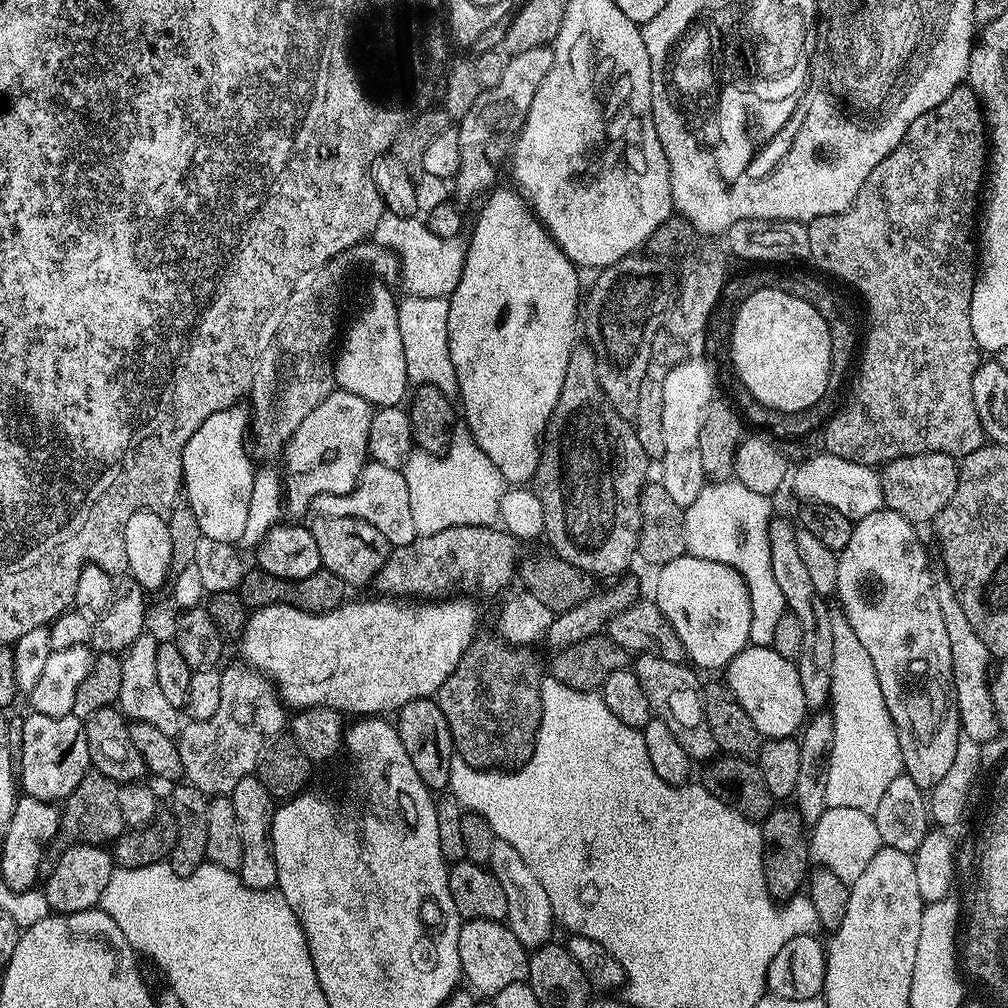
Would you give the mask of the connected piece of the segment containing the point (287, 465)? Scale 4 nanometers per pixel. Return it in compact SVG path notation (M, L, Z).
M334 390L322 398L322 402L302 418L302 422L298 422L298 430L287 437L282 449L286 508L296 515L293 517L300 518L304 511L308 512L316 495L348 495L354 491L370 460L368 439L373 411L374 406L366 402L366 398Z

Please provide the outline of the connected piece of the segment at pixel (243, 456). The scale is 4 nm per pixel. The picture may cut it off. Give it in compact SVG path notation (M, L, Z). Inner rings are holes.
M237 406L210 414L194 438L186 442L184 451L183 491L186 501L194 510L201 527L201 534L214 538L214 542L236 544L246 530L246 514L249 513L251 490L256 473L248 452L244 449L244 432L250 428L250 412L247 407Z

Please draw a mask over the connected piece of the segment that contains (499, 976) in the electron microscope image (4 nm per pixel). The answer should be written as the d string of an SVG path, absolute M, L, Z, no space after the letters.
M465 920L461 923L458 934L460 971L466 984L468 980L467 987L477 993L485 992L485 997L496 996L498 990L510 986L510 982L527 980L529 955L529 949L514 938L507 923L498 920Z

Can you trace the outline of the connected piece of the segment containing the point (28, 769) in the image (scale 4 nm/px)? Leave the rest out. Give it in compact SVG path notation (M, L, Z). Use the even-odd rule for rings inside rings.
M32 712L18 736L18 784L23 795L49 802L63 802L90 770L84 721L77 716L50 718Z

